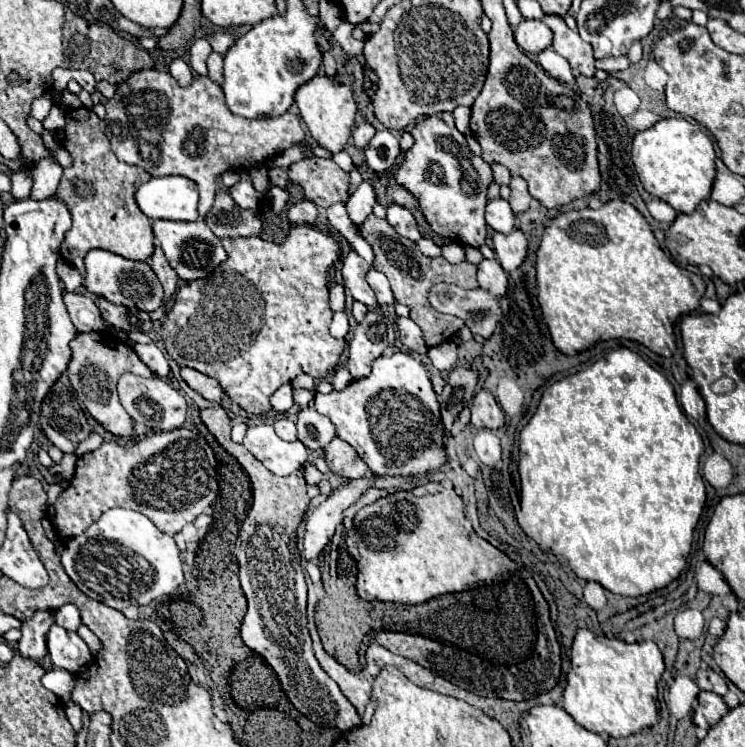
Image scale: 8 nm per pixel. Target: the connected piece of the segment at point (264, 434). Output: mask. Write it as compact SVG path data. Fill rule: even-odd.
M272 425L248 427L244 447L276 475L290 475L308 463L308 449L300 441L282 441Z

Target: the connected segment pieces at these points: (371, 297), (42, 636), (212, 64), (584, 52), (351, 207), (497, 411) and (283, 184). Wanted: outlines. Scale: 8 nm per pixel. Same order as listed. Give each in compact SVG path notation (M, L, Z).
M354 251L348 253L348 257L342 261L342 275L344 275L344 285L348 287L348 291L352 293L352 297L360 303L364 303L366 307L378 307L376 295L370 289L370 285L366 283L364 275L368 273L370 265Z
M36 611L28 621L24 621L22 639L18 641L18 651L34 661L42 661L42 657L48 653L46 649L46 633L54 623L54 611Z
M212 53L208 57L208 77L216 83L222 83L222 55Z
M546 15L544 23L554 33L554 43L552 43L554 51L560 53L572 65L572 69L578 71L580 75L594 77L596 59L594 59L594 53L592 53L592 45L586 43L578 35L578 31L568 29L568 25L564 23L564 19L560 15Z
M362 181L346 203L346 209L348 209L352 223L362 225L366 221L366 217L372 213L374 205L376 205L376 197L374 197L372 185L370 185L370 181Z
M486 389L478 391L472 399L472 425L486 429L500 429L504 425L504 411L496 403L494 395Z
M272 167L272 169L268 169L268 179L270 179L270 187L288 189L290 177L288 177L288 169L286 167Z

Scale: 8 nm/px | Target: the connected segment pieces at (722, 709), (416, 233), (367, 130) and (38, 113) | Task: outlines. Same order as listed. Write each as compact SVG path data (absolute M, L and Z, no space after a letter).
M700 691L698 695L698 709L694 711L694 723L702 729L710 729L716 725L724 715L728 713L728 707L724 705L722 697L710 691Z
M390 205L388 207L388 215L386 215L386 221L396 229L398 235L402 237L408 237L412 241L418 241L422 235L420 235L420 229L416 225L416 219L414 215L406 209L406 207L400 207L400 205Z
M362 123L362 125L358 125L356 131L353 131L352 133L354 145L356 145L358 149L364 149L364 147L370 143L370 141L364 141L364 139L372 139L374 133L376 133L376 129L374 129L370 123Z
M46 93L46 95L38 97L38 99L34 99L34 103L32 103L32 113L30 113L30 115L32 115L34 119L38 119L38 121L44 121L52 107L54 107L54 97L52 97L50 93Z

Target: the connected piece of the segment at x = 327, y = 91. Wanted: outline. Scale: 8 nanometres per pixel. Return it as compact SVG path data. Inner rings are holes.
M318 73L316 77L312 77L310 81L306 81L304 85L300 85L296 89L296 105L300 109L300 117L306 123L306 127L310 129L312 139L328 149L330 153L336 153L338 149L344 149L350 133L352 133L352 125L356 119L356 101L354 101L354 89L350 83L336 83L330 75L326 73Z

